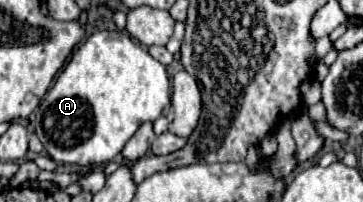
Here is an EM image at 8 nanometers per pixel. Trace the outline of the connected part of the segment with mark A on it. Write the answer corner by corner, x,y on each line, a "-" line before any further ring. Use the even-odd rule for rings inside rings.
96,31
74,51
72,59
58,75
54,87
42,99
36,111
36,135
42,141
46,153
56,163
98,167
112,161
142,123
156,121
168,103
170,103
170,79
166,67
154,57
150,57
150,53
144,51
126,33

